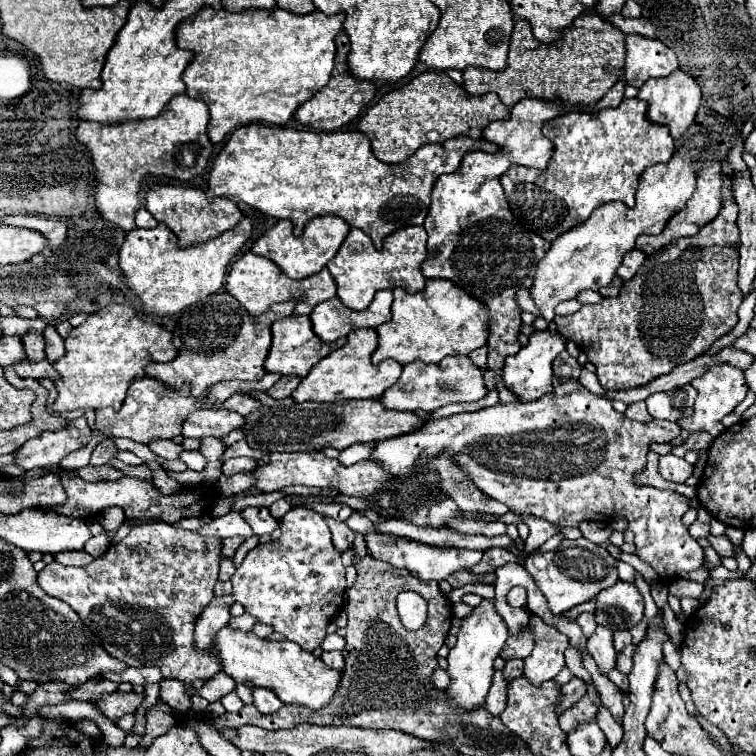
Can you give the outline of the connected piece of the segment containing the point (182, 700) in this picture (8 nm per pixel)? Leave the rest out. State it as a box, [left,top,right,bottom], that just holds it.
[159,678,191,712]

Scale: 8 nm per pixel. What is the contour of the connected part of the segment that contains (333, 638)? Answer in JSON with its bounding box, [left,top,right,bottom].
[321,634,345,650]

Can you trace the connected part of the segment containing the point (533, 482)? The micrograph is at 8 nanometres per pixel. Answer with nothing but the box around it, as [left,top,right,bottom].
[367,378,703,584]

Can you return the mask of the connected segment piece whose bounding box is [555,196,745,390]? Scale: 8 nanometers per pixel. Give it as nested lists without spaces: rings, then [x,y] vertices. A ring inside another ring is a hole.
[[[731,196],[731,198],[727,198],[727,200],[723,202],[723,208],[721,208],[721,212],[717,214],[717,218],[715,218],[713,222],[709,222],[707,226],[703,226],[693,238],[677,238],[677,240],[673,240],[671,244],[663,246],[659,252],[649,254],[647,260],[643,262],[643,266],[639,268],[639,272],[637,272],[631,280],[627,280],[627,282],[623,284],[619,296],[615,296],[615,298],[603,298],[603,302],[599,302],[599,304],[583,306],[579,312],[575,312],[575,314],[571,314],[571,316],[555,316],[557,330],[559,330],[567,340],[575,342],[575,344],[579,346],[579,350],[583,350],[583,352],[587,354],[589,362],[597,368],[595,374],[597,374],[597,378],[599,378],[599,382],[601,382],[603,388],[615,388],[615,390],[619,390],[619,388],[643,386],[643,384],[651,382],[653,378],[671,372],[675,366],[683,364],[683,362],[687,362],[687,360],[697,358],[697,356],[703,354],[717,338],[721,338],[721,336],[725,336],[727,332],[733,330],[733,326],[737,324],[737,308],[739,308],[739,304],[741,304],[743,298],[745,298],[743,292],[741,292],[741,288],[737,286],[737,270],[739,270],[739,230],[737,230],[735,220],[737,220],[737,204],[733,202],[733,196]]]

